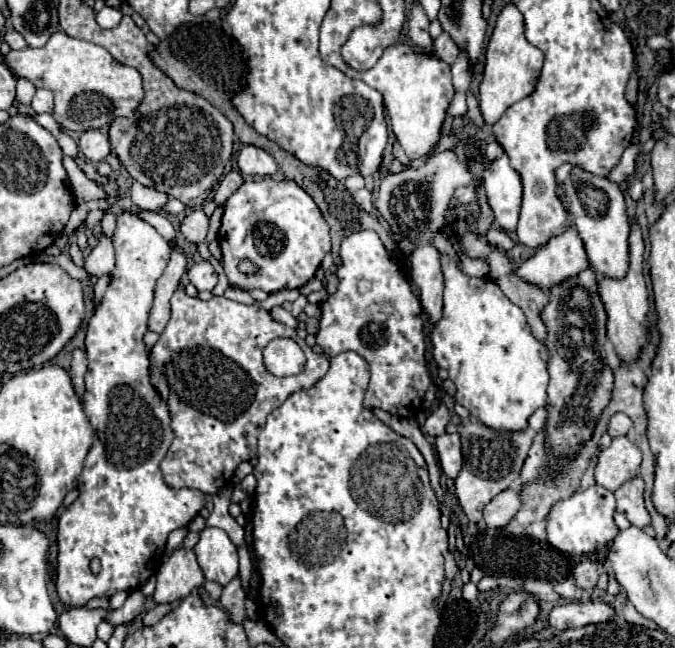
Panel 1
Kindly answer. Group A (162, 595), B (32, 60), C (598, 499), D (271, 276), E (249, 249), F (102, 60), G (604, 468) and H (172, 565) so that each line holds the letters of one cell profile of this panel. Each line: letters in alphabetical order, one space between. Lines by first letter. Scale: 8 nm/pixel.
A H
B F
C
D E
G

